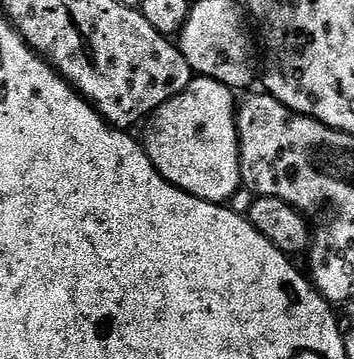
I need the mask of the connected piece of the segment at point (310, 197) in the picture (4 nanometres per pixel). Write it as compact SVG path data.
M257 91L254 97L240 102L235 113L237 147L241 158L241 183L257 197L274 197L298 211L329 207L329 133L333 130L313 117L304 117L288 109L276 97Z

